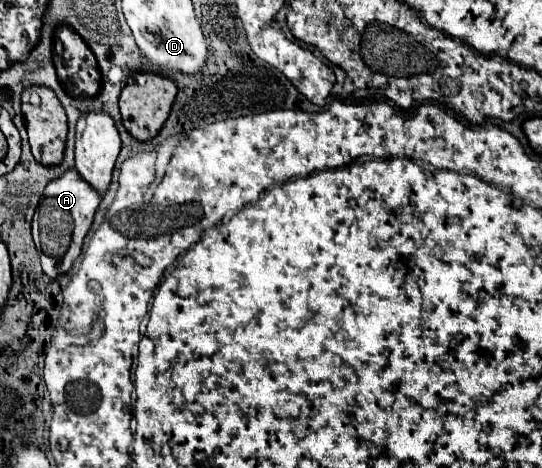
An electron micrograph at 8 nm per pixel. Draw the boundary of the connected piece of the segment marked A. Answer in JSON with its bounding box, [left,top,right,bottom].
[37,169,101,279]

